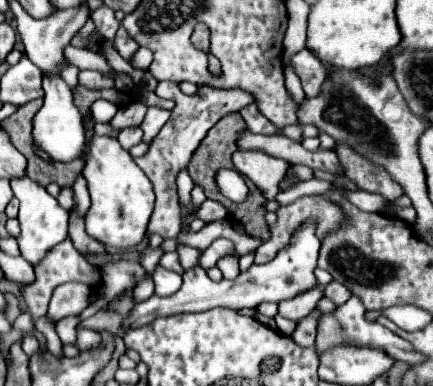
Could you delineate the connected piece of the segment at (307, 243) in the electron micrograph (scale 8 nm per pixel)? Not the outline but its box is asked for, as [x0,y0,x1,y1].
[129,220,321,328]

